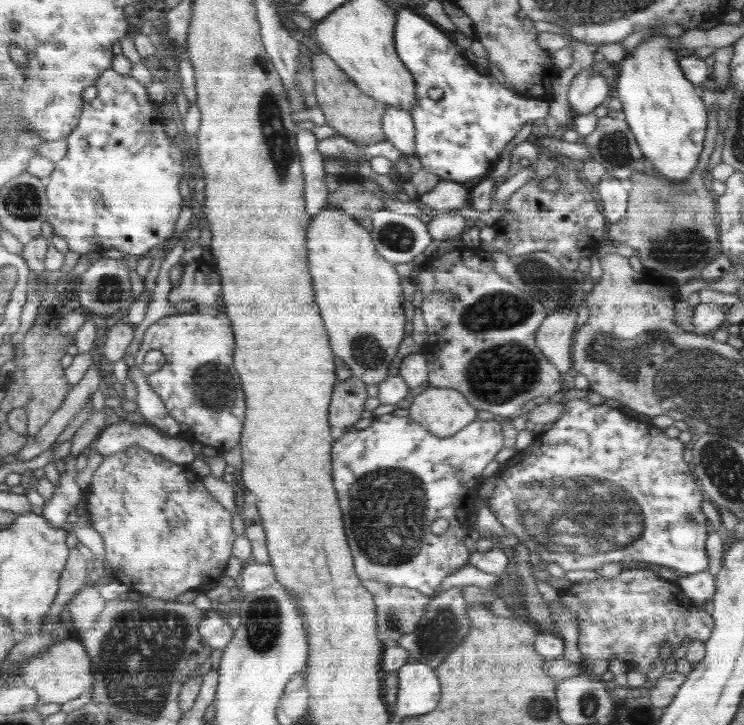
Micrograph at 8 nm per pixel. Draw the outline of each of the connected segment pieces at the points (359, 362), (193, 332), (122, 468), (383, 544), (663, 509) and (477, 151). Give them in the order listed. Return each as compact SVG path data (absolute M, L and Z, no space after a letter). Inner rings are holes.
M327 205L312 220L306 232L308 270L320 292L332 348L348 364L352 377L379 384L390 377L390 363L402 339L409 335L404 280L400 280L396 263L379 255L374 238L350 214Z
M198 258L184 265L180 284L172 287L168 295L170 304L194 302L194 308L184 314L168 314L160 320L156 320L144 332L142 344L134 354L136 367L141 366L146 357L155 350L159 350L165 356L165 363L152 374L147 376L148 384L152 390L162 399L170 416L173 416L180 427L179 436L190 441L197 441L203 445L211 446L219 454L227 453L234 446L240 444L245 419L245 394L238 374L232 364L232 350L235 350L235 338L230 328L231 322L226 315L226 307L222 301L221 278L218 274L204 264L204 259Z
M130 447L126 451L104 455L103 461L93 473L93 482L90 482L85 489L85 504L91 526L100 533L104 541L105 560L112 568L114 579L127 584L132 591L165 601L174 601L177 596L184 596L184 592L201 591L201 588L208 588L208 584L216 584L224 580L224 572L228 572L228 564L232 564L237 537L236 516L233 516L220 500L216 500L216 496L212 496L212 488L208 488L208 484L204 484L201 477L188 465L174 464L162 457L156 458L140 447Z
M392 414L375 417L371 426L361 430L353 429L353 425L340 430L332 448L332 472L334 473L334 485L338 490L338 496L340 496L340 504L344 504L344 524L348 524L347 540L351 552L354 554L355 571L360 580L377 580L392 586L411 588L431 597L432 594L437 594L436 590L440 588L444 578L448 578L450 574L454 574L456 570L460 570L468 564L468 556L471 554L468 552L464 540L470 530L466 530L462 523L467 522L467 517L475 508L475 502L479 498L479 488L483 481L482 470L486 468L486 464L490 464L494 460L494 456L502 450L502 446L504 446L504 436L502 436L500 422L496 419L475 420L458 434L449 437L439 437L428 432L428 429L410 417L399 417ZM436 519L449 520L449 527L444 534L437 535L430 530L430 525Z
M560 397L558 401L563 404L562 414L552 423L552 427L538 435L528 448L518 451L514 457L501 464L496 486L487 502L489 509L504 527L506 534L511 532L519 542L526 545L528 550L532 550L530 565L542 566L540 558L542 556L544 562L551 562L547 567L550 573L564 573L564 570L565 572L588 570L588 568L596 571L596 568L600 568L602 564L608 564L608 562L626 562L628 568L640 568L642 564L660 564L660 566L686 572L688 575L708 570L709 560L706 556L705 542L706 536L708 536L709 520L706 520L706 516L700 510L702 492L700 492L698 484L694 482L694 476L692 476L688 464L682 460L684 444L678 438L667 437L665 431L653 425L652 422L635 419L619 408L615 409L604 403L594 405L584 398L562 399Z
M398 9L396 16L398 22L395 24L395 48L416 80L418 102L410 113L415 123L416 156L422 163L422 169L436 174L441 181L463 184L479 177L480 181L485 179L484 172L490 172L496 166L504 146L516 136L516 132L524 124L546 117L550 111L550 103L529 99L527 96L516 96L504 86L500 86L494 77L490 82L486 75L478 74L474 66L470 66L466 58L458 52L456 44L448 40L448 36L444 36L428 20L414 14L414 11ZM430 88L442 88L443 96L438 100L428 97Z

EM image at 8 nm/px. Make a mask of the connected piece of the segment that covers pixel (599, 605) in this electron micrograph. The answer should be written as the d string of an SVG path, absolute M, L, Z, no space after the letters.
M624 570L614 577L600 576L595 581L585 581L574 584L572 588L559 590L558 594L559 603L577 614L577 648L586 662L616 660L645 675L660 658L664 643L669 645L671 657L686 638L692 642L705 642L711 638L711 631L715 628L713 617L684 593L676 581L654 578L654 572L650 570Z

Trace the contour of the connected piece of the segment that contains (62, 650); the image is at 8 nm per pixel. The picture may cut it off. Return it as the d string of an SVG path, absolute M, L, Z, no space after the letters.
M65 638L41 654L27 660L20 668L20 681L26 687L33 689L40 701L56 702L56 704L62 705L68 700L78 698L80 694L84 694L90 689L92 682L95 682L95 678L92 678L94 672L90 672L90 660L90 654L84 652L81 642Z

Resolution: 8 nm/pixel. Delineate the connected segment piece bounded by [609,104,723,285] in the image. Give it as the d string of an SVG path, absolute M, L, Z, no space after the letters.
M714 104L708 112L708 140L702 150L704 160L700 160L700 168L693 170L686 181L678 184L645 173L634 174L630 178L627 212L617 223L609 225L611 243L628 245L636 250L645 270L667 273L668 277L680 285L704 276L704 269L712 259L722 255L720 196L713 191L710 175L706 173L719 131L718 109L719 106Z

